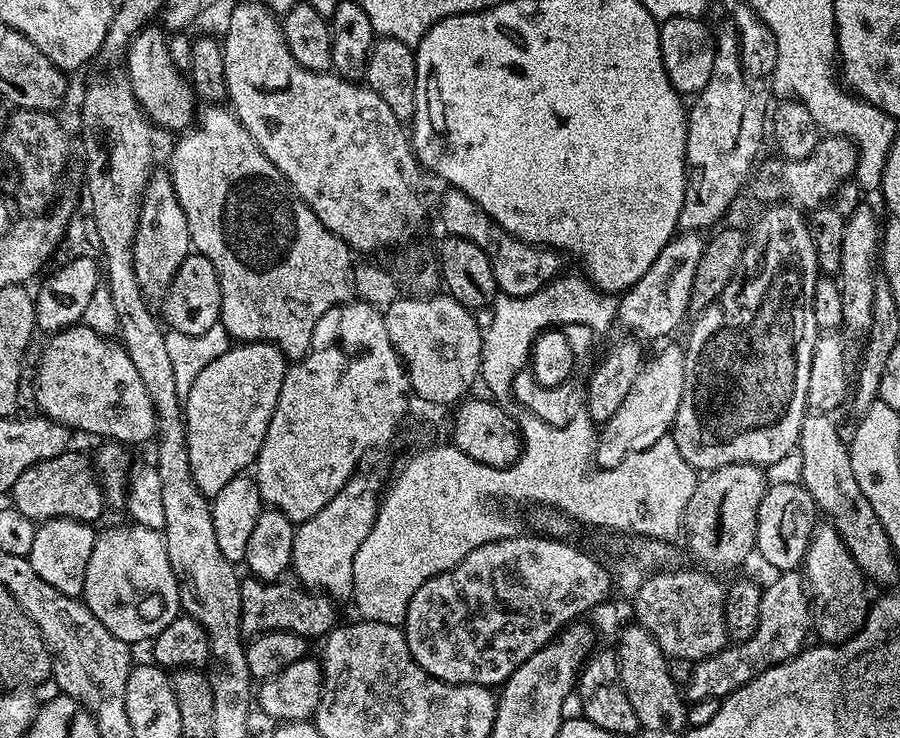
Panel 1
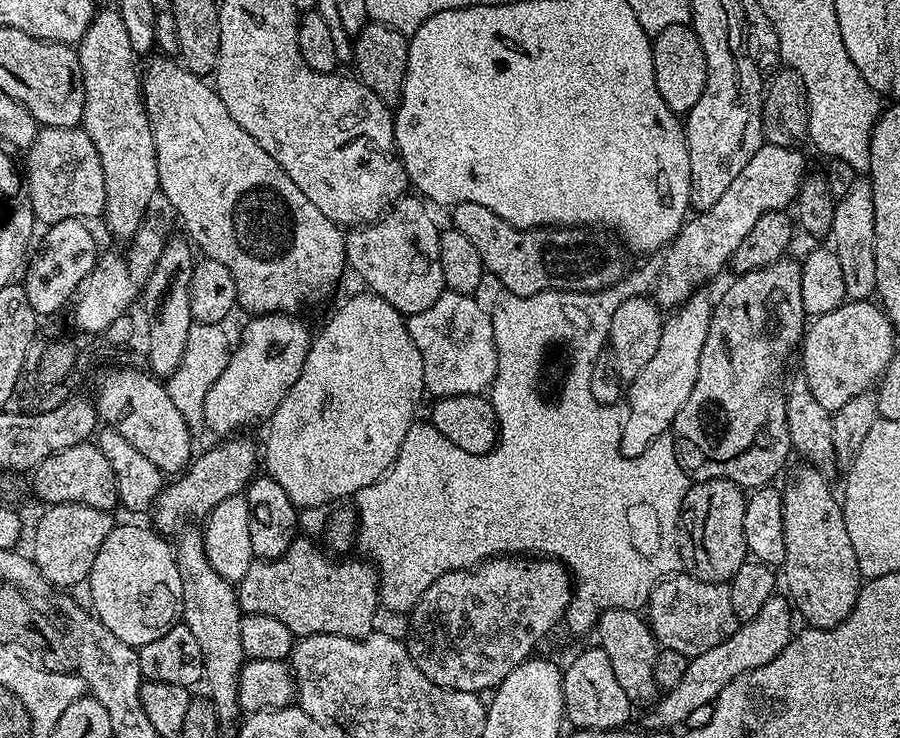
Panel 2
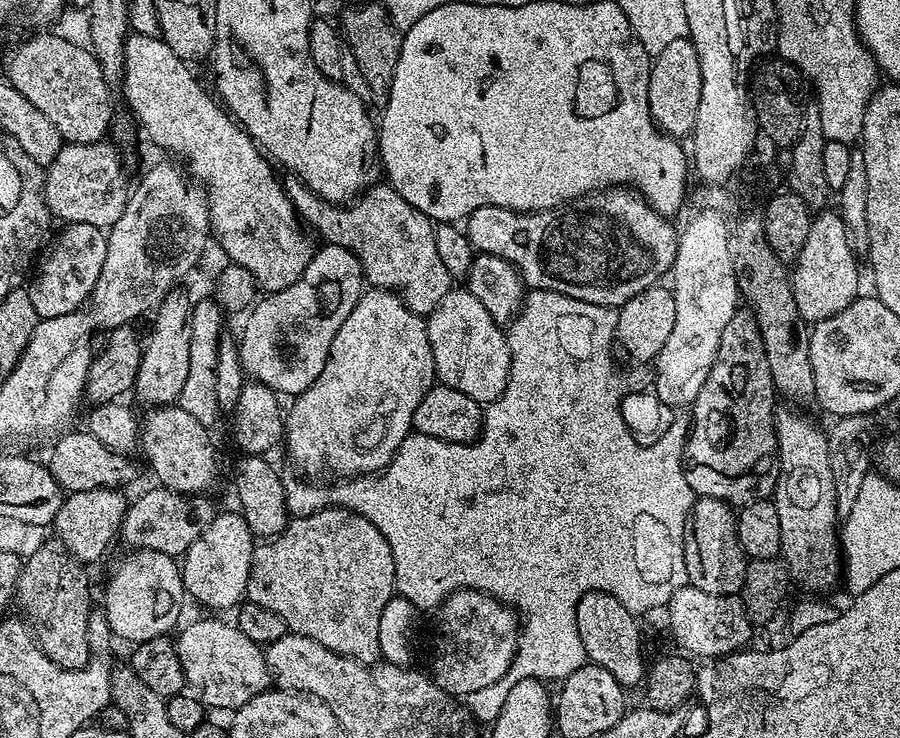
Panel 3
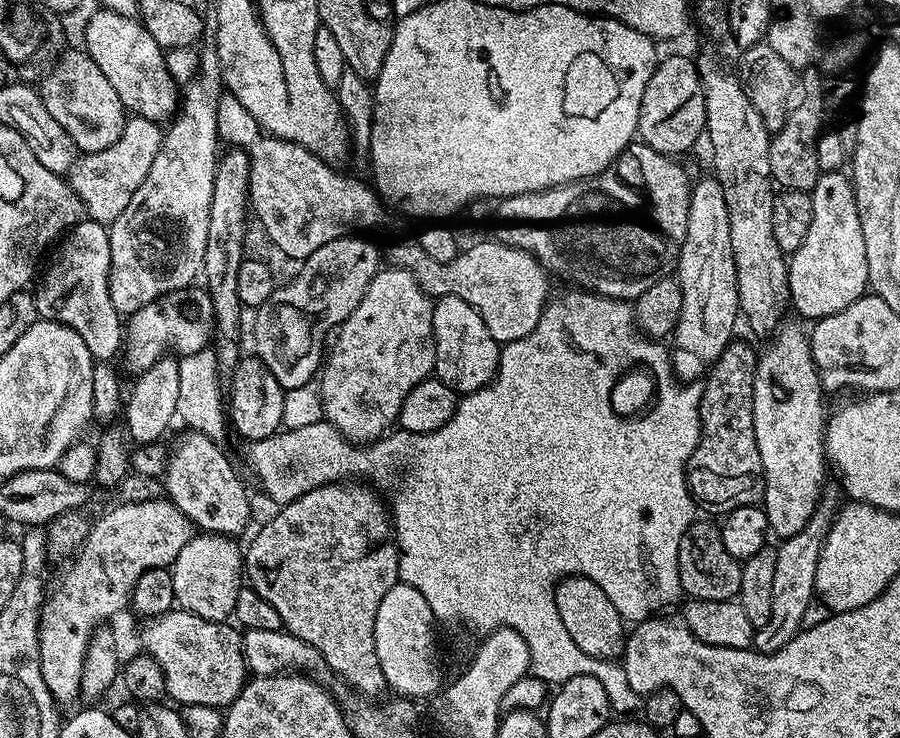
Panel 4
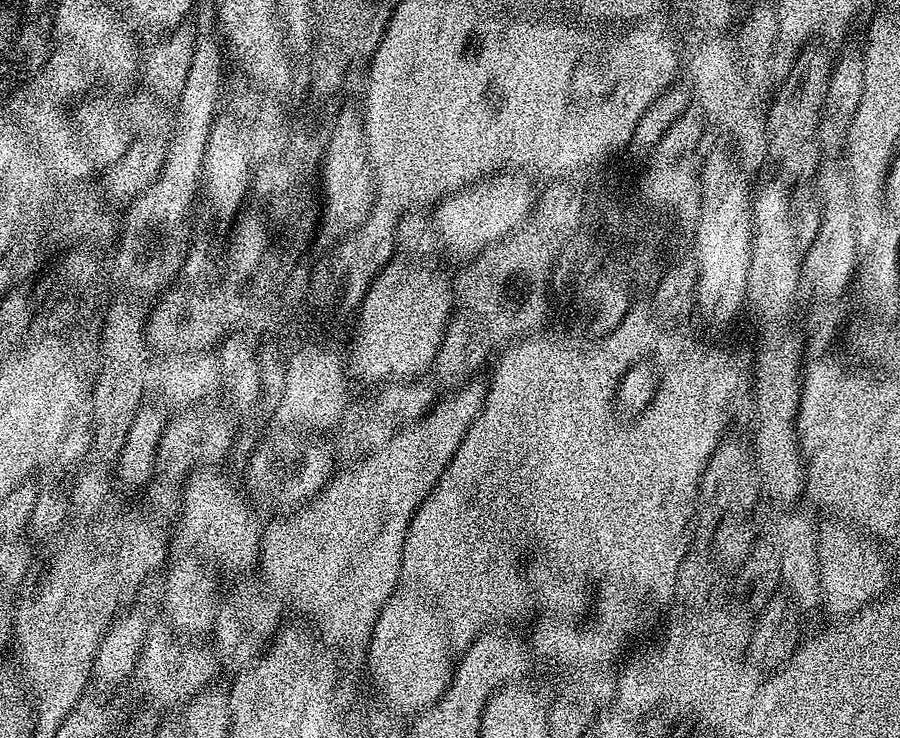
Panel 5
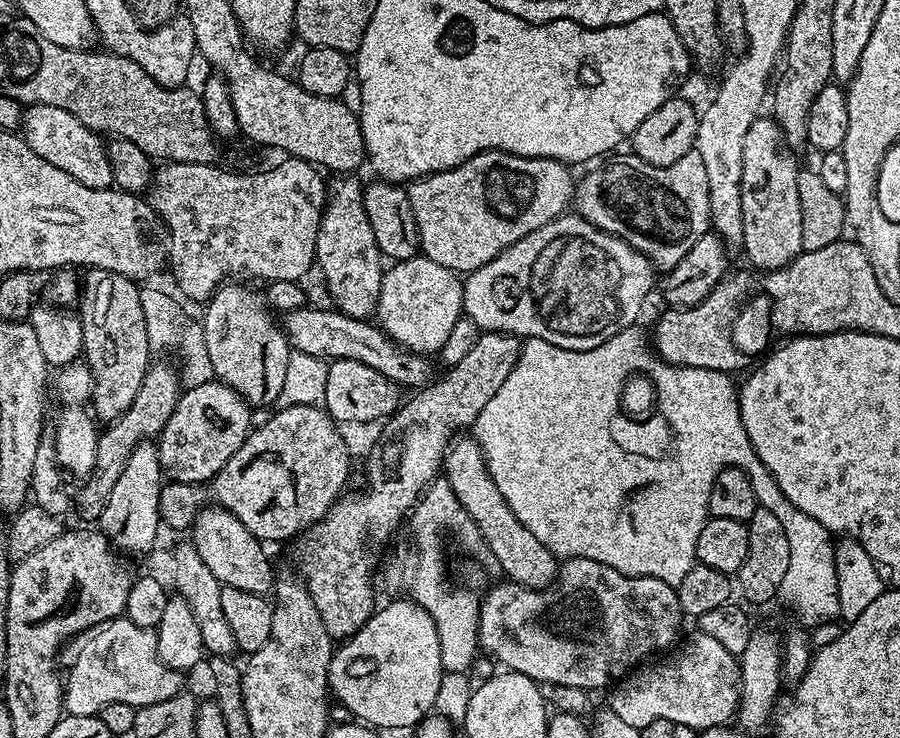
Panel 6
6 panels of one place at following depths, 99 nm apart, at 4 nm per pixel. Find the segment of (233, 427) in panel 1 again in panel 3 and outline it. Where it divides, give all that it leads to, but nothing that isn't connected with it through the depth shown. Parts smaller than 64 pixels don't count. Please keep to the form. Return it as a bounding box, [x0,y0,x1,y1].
[238,244,366,394]

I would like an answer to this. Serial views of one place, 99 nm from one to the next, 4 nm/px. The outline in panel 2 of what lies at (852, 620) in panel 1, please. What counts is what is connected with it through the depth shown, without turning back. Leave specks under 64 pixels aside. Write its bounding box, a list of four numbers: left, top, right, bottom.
[782,466,862,628]

